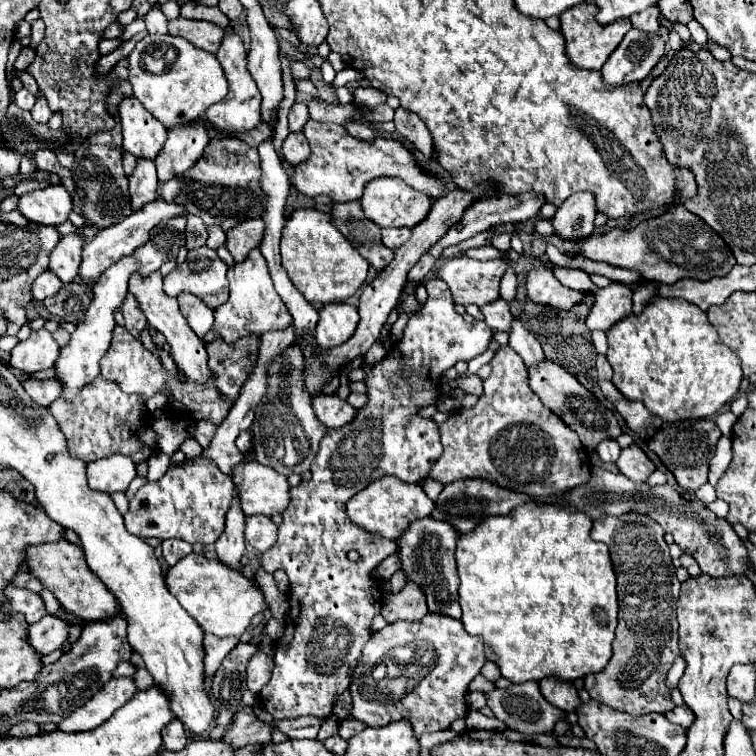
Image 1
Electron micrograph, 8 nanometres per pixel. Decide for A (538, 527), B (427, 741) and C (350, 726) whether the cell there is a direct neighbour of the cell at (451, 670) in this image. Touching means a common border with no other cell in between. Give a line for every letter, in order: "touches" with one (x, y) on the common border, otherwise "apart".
A: touches (474, 635)
B: touches (432, 731)
C: touches (360, 720)

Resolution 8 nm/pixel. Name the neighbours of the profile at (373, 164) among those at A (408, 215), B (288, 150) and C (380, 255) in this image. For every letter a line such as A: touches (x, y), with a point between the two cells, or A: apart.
A: touches (399, 179)
B: touches (309, 149)
C: touches (346, 201)

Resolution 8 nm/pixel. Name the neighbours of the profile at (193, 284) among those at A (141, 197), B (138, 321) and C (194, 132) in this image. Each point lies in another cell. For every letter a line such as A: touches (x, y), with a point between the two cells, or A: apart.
A: apart
B: apart
C: apart

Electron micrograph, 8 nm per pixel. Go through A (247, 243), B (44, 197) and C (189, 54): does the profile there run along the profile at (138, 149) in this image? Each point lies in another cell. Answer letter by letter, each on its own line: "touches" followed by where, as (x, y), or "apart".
A: apart
B: apart
C: touches (151, 113)

